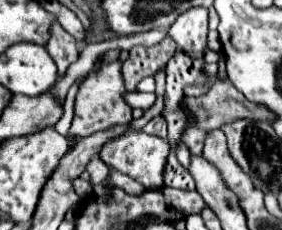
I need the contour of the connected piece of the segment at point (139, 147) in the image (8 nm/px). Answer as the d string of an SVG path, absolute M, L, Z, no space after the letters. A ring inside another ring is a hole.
M129 131L127 135L121 135L113 141L109 141L103 149L101 149L101 159L109 165L115 167L117 171L129 175L131 179L135 179L137 183L141 183L145 189L159 189L163 187L163 171L167 165L167 155L171 151L171 145L161 139L161 137L153 137L147 135L143 131Z

